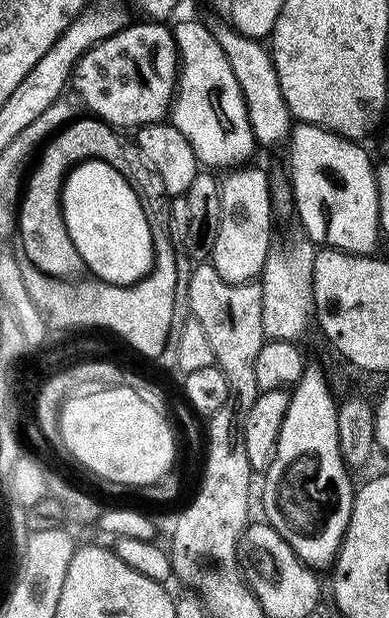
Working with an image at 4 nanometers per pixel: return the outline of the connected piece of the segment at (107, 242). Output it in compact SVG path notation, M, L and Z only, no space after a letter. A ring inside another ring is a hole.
M89 159L79 165L73 165L63 181L64 189L59 190L60 208L64 210L66 231L84 261L85 270L93 278L111 285L133 285L151 273L154 263L152 223L149 214L144 214L144 209L140 206L140 197L136 194L135 187L108 162L108 159Z

